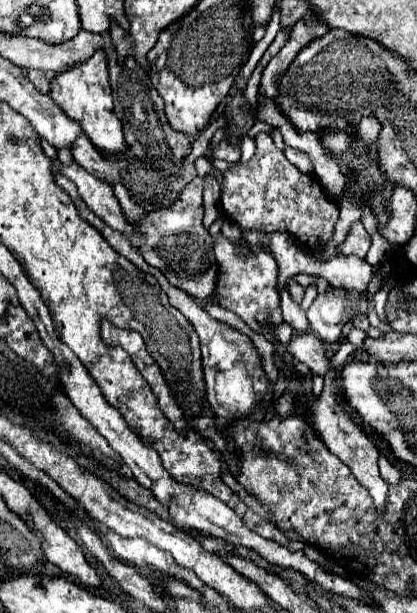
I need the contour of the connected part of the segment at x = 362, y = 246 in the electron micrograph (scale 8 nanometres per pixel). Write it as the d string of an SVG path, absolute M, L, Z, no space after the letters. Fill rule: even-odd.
M355 222L351 226L351 232L349 232L345 244L339 250L341 250L341 254L347 254L347 256L355 254L359 258L365 258L365 254L369 250L369 234L367 234L367 230L363 228L361 222Z

